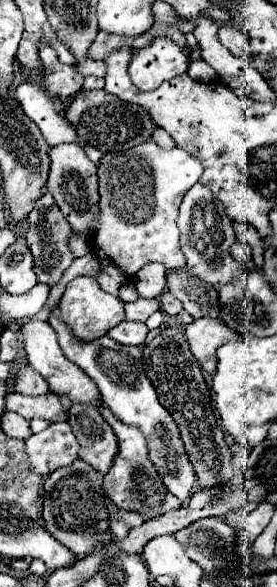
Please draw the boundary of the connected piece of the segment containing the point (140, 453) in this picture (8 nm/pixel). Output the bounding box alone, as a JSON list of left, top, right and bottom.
[99,402,181,518]

